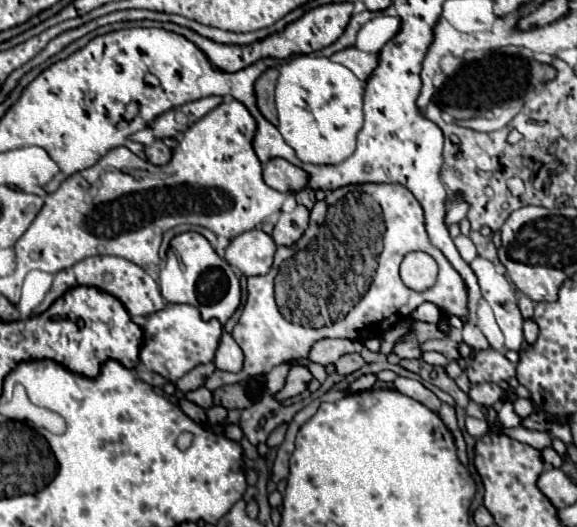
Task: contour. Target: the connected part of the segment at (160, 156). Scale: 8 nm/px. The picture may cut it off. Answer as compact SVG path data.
M157 139L151 147L145 149L145 155L147 155L147 159L149 159L153 165L165 165L165 163L169 163L169 159L171 159L171 149L169 149L163 141Z

